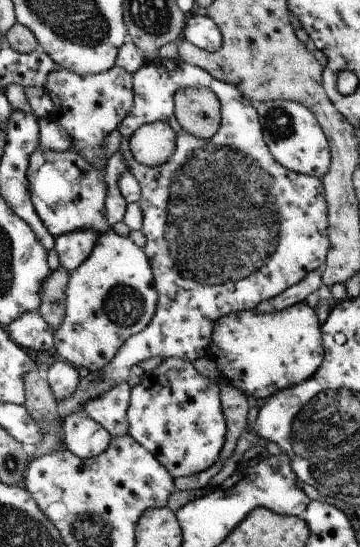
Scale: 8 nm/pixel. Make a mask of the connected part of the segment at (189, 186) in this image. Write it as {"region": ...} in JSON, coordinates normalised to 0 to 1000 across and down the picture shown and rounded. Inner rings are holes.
{"region":[[[433,106],[406,112],[403,117],[369,133],[372,155],[372,181],[367,203],[339,219],[333,230],[322,236],[336,247],[331,276],[344,289],[347,300],[358,307],[358,314],[378,324],[392,342],[392,358],[383,375],[397,389],[394,426],[406,435],[406,448],[400,459],[419,477],[428,495],[428,517],[439,532],[439,554],[422,587],[400,603],[386,605],[367,616],[356,618],[336,638],[325,642],[322,653],[303,665],[294,665],[281,676],[264,678],[244,689],[225,693],[200,726],[172,731],[164,742],[164,773],[203,757],[211,750],[228,750],[239,735],[250,728],[269,728],[275,722],[294,720],[311,713],[317,706],[333,698],[350,698],[367,682],[361,676],[372,667],[389,667],[403,656],[422,654],[436,649],[475,651],[486,649],[497,654],[525,656],[542,662],[550,654],[567,653],[578,645],[578,634],[594,627],[589,612],[594,612],[594,594],[617,583],[625,576],[669,572],[672,567],[706,567],[736,552],[739,547],[764,545],[803,525],[822,523],[828,516],[839,514],[861,495],[883,494],[883,488],[906,477],[911,470],[917,450],[922,442],[914,437],[914,404],[906,404],[906,393],[914,393],[914,373],[903,362],[900,331],[875,325],[872,322],[853,322],[831,318],[819,313],[806,313],[792,307],[778,296],[758,289],[747,276],[747,267],[736,260],[733,238],[725,232],[722,212],[717,210],[711,190],[700,188],[675,170],[669,161],[656,159],[647,152],[600,144],[583,137],[581,130],[522,113],[489,108]],[[522,157],[578,157],[606,176],[614,185],[614,227],[606,239],[583,254],[561,254],[522,243],[489,218],[486,199],[481,192],[481,174],[492,163],[519,161]],[[428,221],[467,221],[478,236],[489,241],[489,261],[483,280],[453,300],[433,305],[408,305],[378,296],[367,280],[358,274],[356,263],[367,243],[389,230],[411,223]]]}

